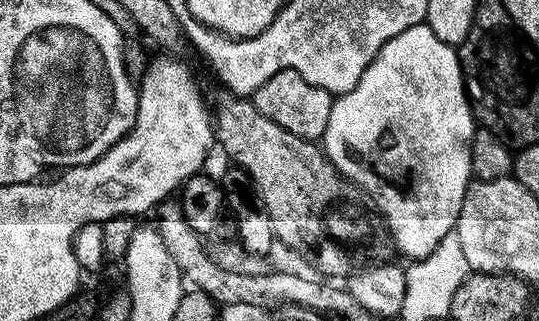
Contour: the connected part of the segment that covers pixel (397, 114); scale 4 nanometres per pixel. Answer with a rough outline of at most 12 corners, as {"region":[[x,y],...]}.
{"region":[[393,36],[321,146],[407,260],[454,231],[477,119],[458,53]]}

